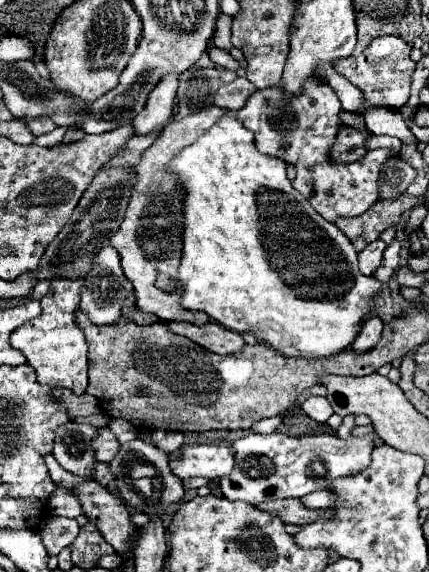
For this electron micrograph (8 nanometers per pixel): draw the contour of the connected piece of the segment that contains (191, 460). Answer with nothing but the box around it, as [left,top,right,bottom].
[168,443,234,479]

